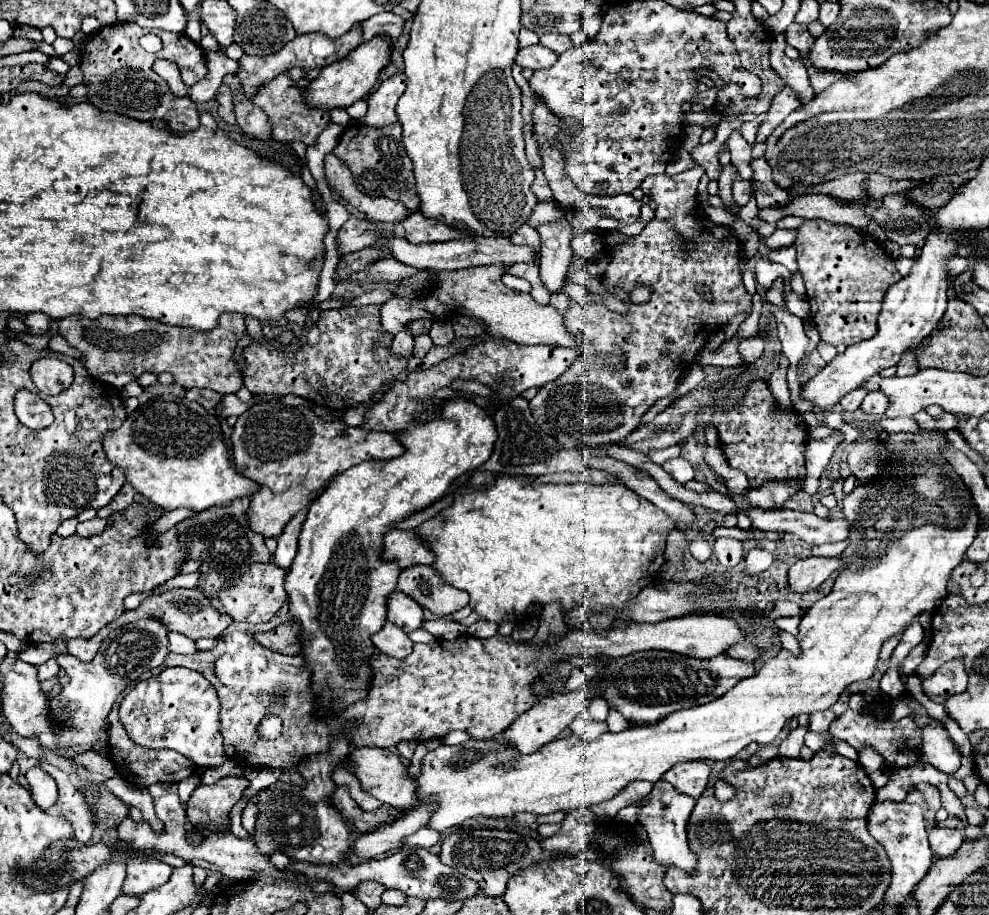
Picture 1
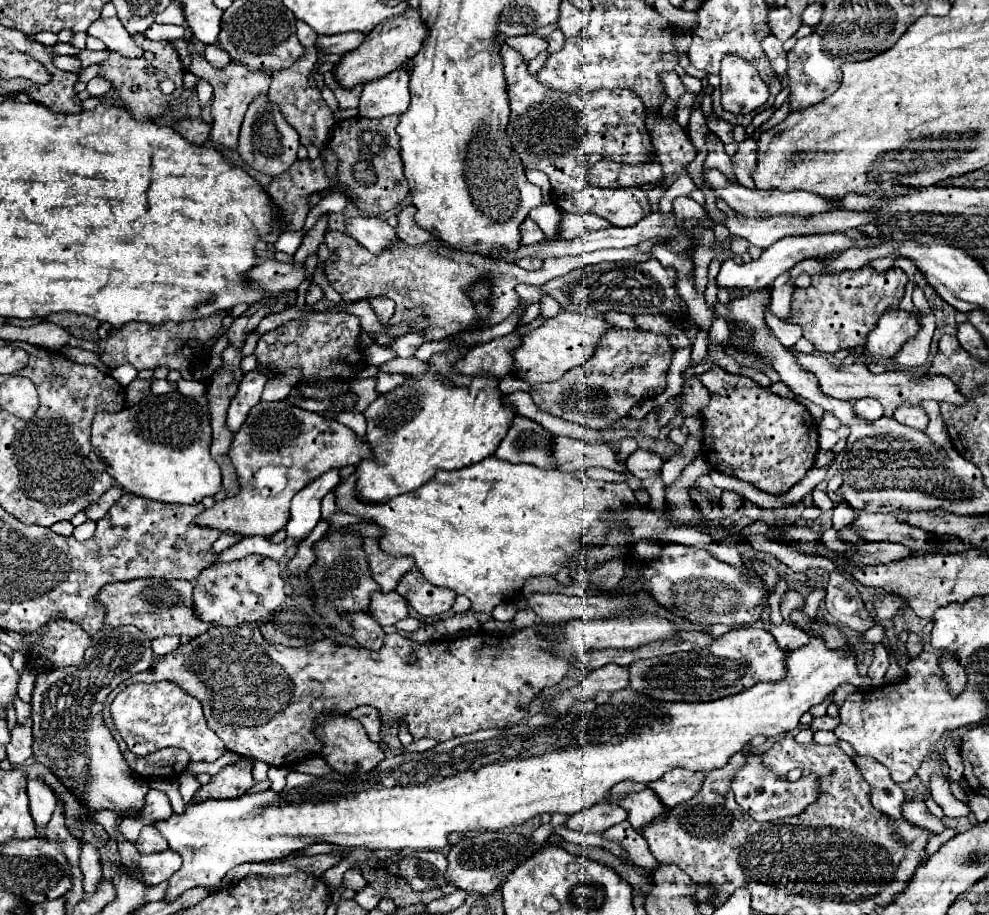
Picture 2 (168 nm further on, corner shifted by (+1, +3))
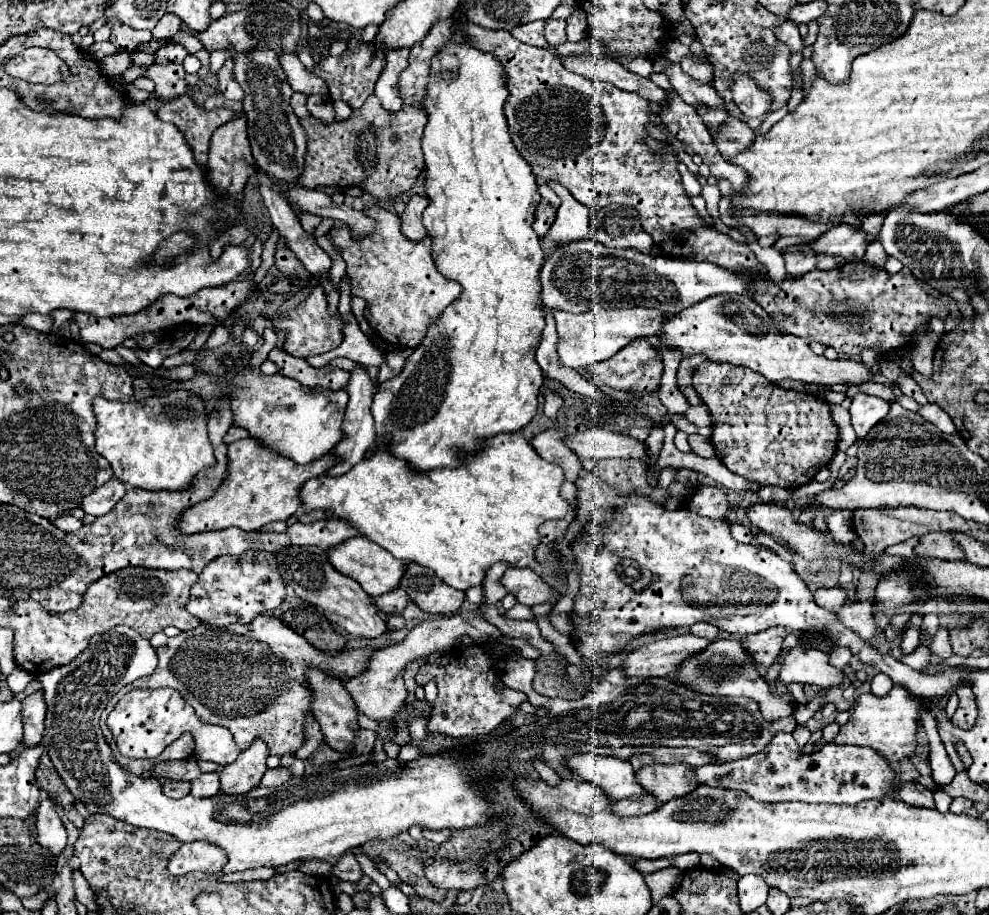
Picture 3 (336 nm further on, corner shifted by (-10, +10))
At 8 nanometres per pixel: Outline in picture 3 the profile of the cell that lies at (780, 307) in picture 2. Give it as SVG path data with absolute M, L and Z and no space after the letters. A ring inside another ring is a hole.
M787 247L781 253L787 265L789 277L799 277L817 267L817 255L813 251L803 251L803 247Z

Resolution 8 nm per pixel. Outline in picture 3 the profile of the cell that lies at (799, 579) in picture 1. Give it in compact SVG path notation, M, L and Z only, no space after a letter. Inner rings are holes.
M927 533L915 547L915 555L939 559L965 559L965 553L961 551L959 543L953 539L951 533Z

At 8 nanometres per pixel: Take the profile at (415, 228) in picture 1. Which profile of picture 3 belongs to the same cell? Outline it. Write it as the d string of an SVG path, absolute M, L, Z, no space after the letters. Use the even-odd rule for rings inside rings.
M413 195L405 207L405 213L401 215L401 233L409 241L421 241L425 235L425 229L421 225L421 195Z

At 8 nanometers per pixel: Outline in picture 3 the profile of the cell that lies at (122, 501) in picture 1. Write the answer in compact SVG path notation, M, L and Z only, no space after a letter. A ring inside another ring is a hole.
M109 479L103 487L99 487L97 491L93 491L91 495L87 495L79 507L87 513L87 515L105 515L109 513L115 503L125 495L125 485L119 479Z

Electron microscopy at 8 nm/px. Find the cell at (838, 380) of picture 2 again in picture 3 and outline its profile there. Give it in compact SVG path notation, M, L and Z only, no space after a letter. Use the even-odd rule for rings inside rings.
M749 293L713 295L703 303L695 303L695 307L687 307L687 311L677 313L667 323L663 323L659 339L659 347L677 349L683 357L705 355L713 363L749 367L751 371L761 373L769 383L797 379L837 389L837 385L859 385L871 379L869 369L863 363L845 359L829 361L827 357L813 355L805 339L779 333L775 321L751 299Z

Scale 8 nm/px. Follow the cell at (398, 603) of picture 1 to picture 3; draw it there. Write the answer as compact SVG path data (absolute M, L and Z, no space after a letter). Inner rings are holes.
M393 589L389 593L383 593L383 595L375 597L373 603L379 611L391 615L391 613L401 613L405 609L405 605L409 603L409 597L403 589Z

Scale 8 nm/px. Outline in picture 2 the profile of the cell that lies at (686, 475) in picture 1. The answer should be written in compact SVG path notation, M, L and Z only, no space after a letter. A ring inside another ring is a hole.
M638 448L636 452L632 452L632 454L628 456L628 460L626 460L628 470L630 470L636 478L640 478L640 480L658 476L660 470L662 470L662 464L664 464L662 456L658 456L656 452L650 452L650 450L642 450L642 448Z

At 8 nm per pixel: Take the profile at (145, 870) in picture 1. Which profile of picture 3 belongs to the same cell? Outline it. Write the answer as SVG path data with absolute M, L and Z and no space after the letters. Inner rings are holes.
M193 841L183 843L181 849L169 859L169 871L173 875L185 875L191 871L223 875L225 863L227 853L221 847L213 847L211 843L203 841Z

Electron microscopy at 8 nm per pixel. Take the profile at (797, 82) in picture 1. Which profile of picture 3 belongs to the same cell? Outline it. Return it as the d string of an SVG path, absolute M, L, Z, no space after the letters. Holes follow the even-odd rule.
M785 21L785 23L781 23L779 27L775 27L775 35L777 35L779 41L787 43L793 53L803 49L803 39L801 39L799 29L797 29L797 25L795 25L793 21Z

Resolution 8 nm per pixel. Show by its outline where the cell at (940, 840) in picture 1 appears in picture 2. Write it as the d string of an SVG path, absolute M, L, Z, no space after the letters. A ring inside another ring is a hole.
M906 802L904 804L904 818L910 824L914 824L914 826L918 826L922 830L928 830L934 836L938 836L938 834L942 834L946 830L946 824L942 820L938 820L936 816L932 816L924 802Z

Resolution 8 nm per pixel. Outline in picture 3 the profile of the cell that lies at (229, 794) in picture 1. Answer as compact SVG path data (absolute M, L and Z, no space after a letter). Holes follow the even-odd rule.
M255 739L249 749L245 749L237 761L229 763L221 771L221 789L229 795L247 793L255 787L259 787L265 771L269 749L261 739Z

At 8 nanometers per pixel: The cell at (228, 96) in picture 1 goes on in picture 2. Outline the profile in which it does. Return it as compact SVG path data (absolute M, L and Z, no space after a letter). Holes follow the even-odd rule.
M188 40L188 50L190 50L190 72L194 72L196 76L208 80L214 88L214 100L212 100L212 140L226 146L226 148L236 148L238 142L238 132L240 132L240 124L242 118L250 106L252 100L256 100L260 94L266 94L270 88L270 80L272 74L268 70L248 70L248 66L240 64L240 62L230 62L226 68L216 70L214 66L208 64L208 60L194 52L196 42Z

